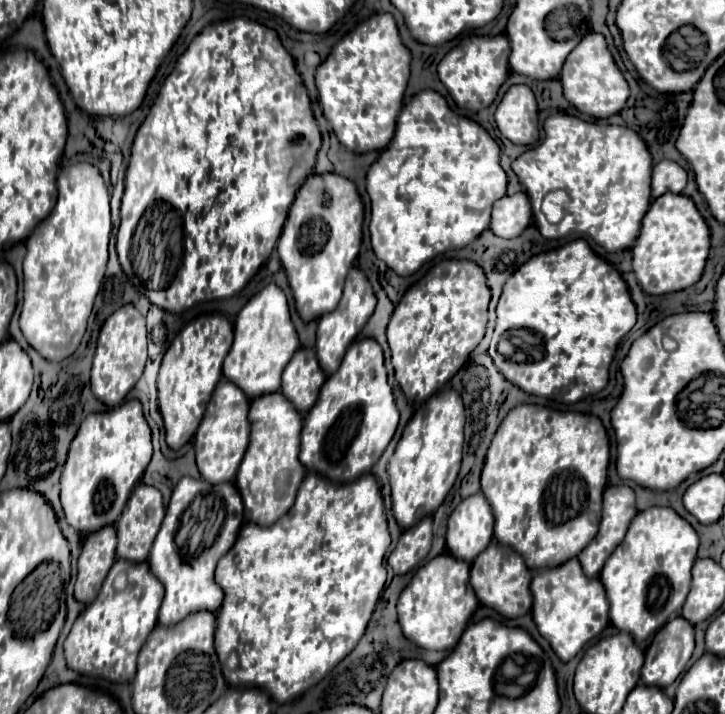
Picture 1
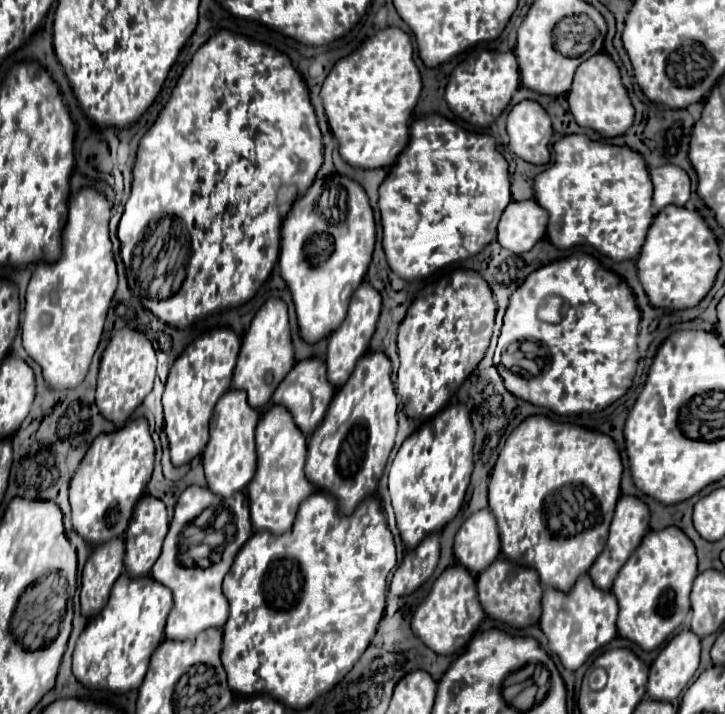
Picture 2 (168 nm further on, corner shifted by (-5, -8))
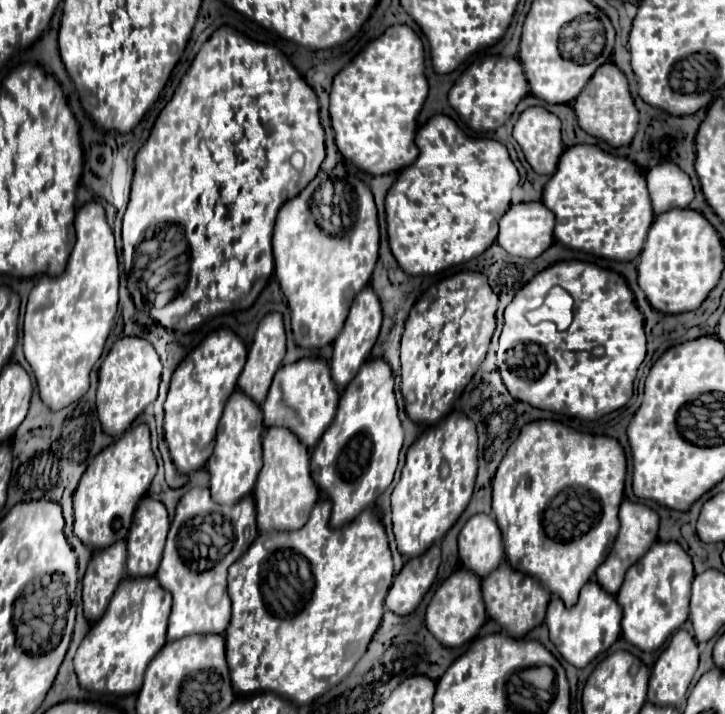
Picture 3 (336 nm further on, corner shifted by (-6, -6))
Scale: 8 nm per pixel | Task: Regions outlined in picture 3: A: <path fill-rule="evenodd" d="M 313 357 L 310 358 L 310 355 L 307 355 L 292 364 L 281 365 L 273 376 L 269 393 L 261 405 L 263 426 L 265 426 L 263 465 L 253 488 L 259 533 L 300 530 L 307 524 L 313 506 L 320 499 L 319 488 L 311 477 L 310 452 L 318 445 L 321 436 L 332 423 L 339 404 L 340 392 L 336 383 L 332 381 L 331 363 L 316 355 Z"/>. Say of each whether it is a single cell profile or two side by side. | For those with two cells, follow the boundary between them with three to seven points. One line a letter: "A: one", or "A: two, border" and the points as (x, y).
A: two, border (265, 429), (270, 426), (286, 427), (310, 451)

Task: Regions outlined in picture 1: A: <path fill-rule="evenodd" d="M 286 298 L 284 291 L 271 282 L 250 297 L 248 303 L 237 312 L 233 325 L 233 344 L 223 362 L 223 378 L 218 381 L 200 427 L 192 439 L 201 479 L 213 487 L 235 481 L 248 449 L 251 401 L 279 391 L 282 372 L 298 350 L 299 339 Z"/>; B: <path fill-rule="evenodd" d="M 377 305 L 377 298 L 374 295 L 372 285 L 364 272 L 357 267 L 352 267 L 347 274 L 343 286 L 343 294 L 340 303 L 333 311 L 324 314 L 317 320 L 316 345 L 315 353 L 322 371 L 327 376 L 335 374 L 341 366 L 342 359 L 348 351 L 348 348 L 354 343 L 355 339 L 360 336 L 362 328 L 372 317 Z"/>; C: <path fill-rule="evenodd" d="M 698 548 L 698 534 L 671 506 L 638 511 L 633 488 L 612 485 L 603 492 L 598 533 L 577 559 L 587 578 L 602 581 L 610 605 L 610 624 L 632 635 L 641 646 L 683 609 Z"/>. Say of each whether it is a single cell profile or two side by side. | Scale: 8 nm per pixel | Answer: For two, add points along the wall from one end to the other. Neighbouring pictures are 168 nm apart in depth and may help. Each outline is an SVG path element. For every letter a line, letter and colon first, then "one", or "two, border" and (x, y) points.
A: two, border (223, 378), (235, 384), (251, 400)
B: one
C: two, border (638, 511), (631, 519), (625, 535), (604, 562), (599, 577)

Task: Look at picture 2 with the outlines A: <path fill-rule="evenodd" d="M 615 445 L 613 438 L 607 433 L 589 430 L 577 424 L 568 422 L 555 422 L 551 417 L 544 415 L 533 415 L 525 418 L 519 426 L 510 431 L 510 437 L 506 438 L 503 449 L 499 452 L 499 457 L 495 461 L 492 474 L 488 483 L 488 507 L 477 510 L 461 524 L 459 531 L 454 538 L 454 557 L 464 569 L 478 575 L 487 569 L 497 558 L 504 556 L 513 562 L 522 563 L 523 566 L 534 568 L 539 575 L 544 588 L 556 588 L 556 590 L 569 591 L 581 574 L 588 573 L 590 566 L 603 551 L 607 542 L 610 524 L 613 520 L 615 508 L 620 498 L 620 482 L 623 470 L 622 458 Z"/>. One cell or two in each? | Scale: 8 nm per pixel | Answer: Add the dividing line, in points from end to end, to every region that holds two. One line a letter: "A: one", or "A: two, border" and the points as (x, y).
A: two, border (488, 506), (495, 518), (502, 555)

